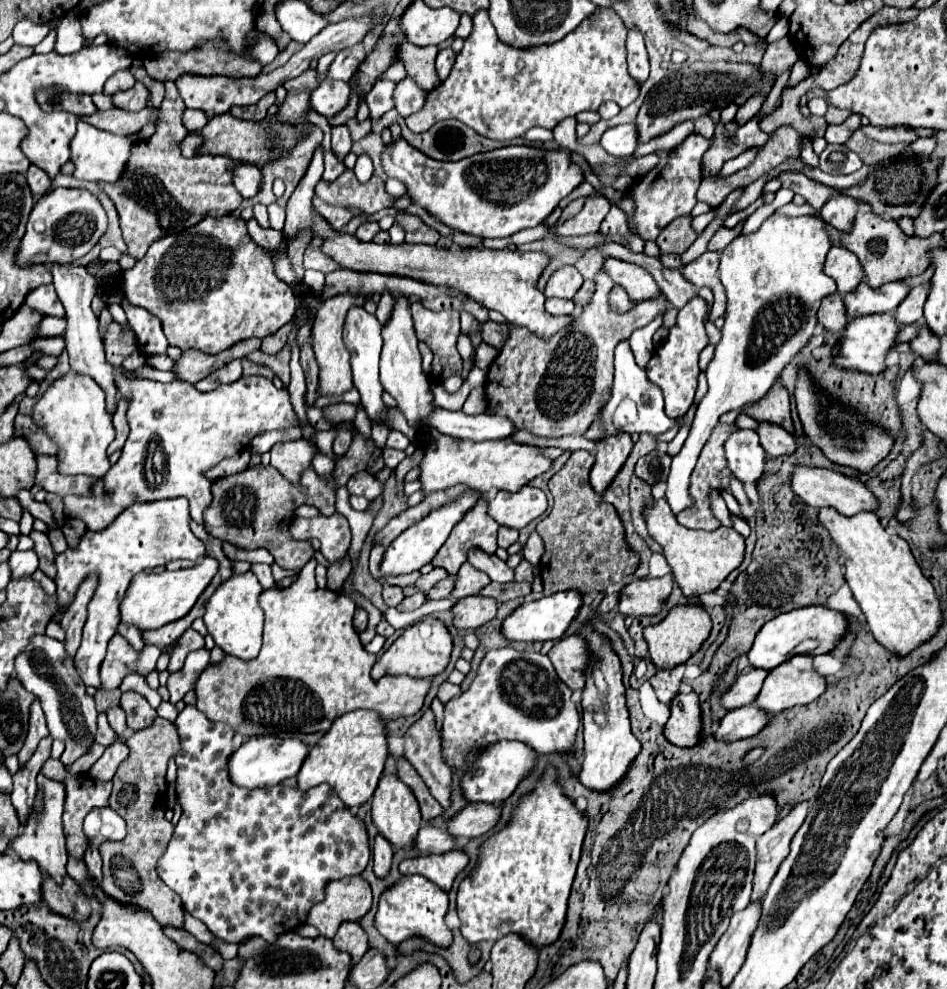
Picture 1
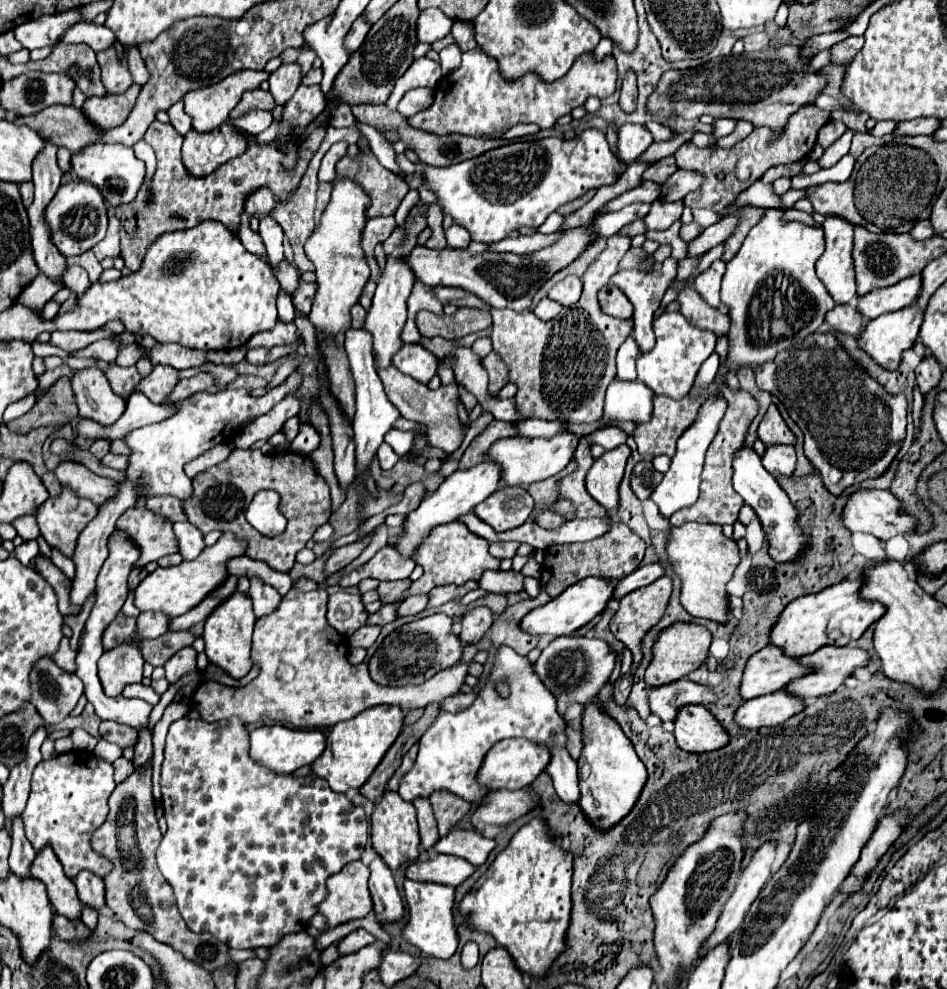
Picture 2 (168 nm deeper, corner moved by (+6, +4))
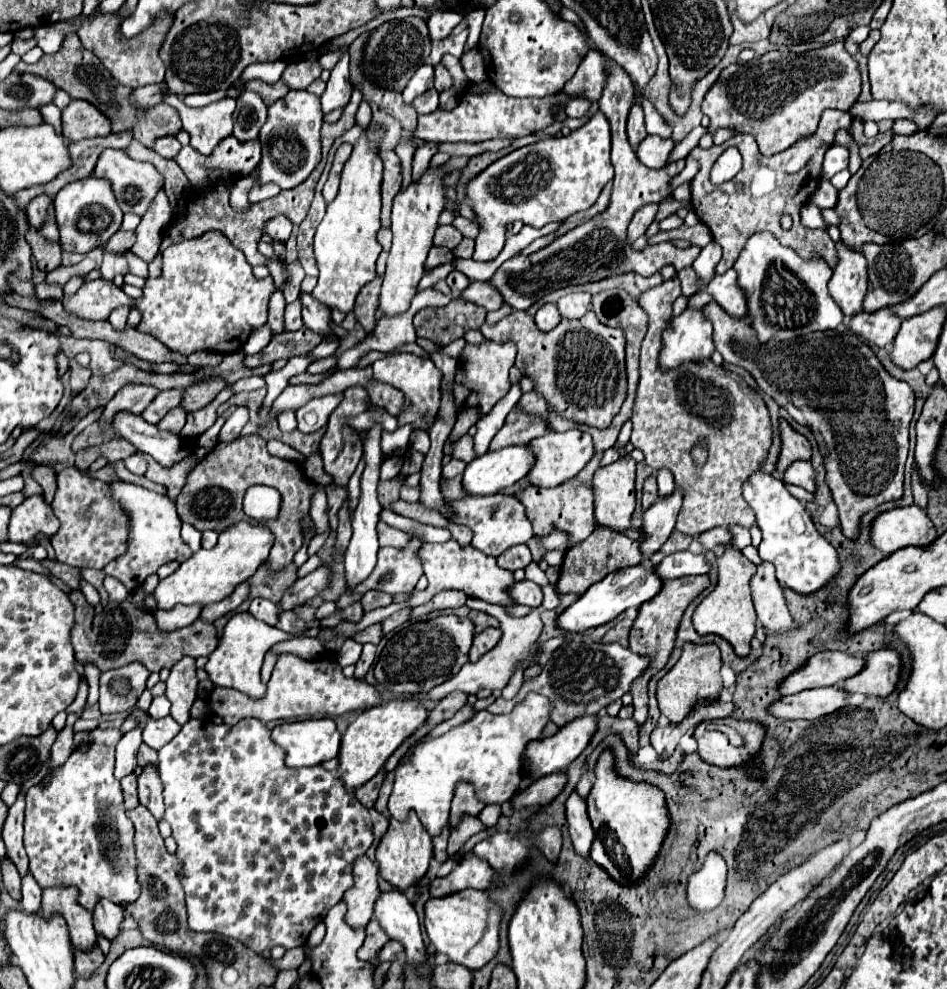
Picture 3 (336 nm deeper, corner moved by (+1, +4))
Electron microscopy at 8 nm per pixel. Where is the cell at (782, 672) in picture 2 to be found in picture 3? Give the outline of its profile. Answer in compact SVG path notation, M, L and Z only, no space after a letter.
M819 651L811 655L799 669L789 673L779 685L781 695L793 695L803 689L837 685L843 679L859 673L863 669L863 659L841 651Z

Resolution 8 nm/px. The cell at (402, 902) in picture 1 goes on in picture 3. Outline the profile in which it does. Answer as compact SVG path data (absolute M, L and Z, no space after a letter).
M463 889L447 897L431 897L425 903L425 929L431 945L437 953L447 955L449 961L465 965L467 969L481 969L495 957L499 949L499 921L501 911L477 889Z

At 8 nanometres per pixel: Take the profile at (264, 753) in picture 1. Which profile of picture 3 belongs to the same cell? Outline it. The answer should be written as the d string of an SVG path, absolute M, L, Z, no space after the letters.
M309 719L273 727L271 739L283 747L287 767L313 767L337 757L341 733L333 719Z

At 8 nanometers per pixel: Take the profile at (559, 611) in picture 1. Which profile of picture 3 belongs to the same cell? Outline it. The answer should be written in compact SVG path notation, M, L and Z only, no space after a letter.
M643 565L627 567L627 569L619 569L615 573L609 573L607 577L603 577L603 581L597 581L583 595L579 595L577 601L573 605L569 605L557 617L557 621L555 621L557 629L567 631L567 633L579 633L579 631L587 631L587 629L593 629L597 625L603 625L603 623L615 619L627 607L639 607L641 603L655 597L661 589L661 583L663 581L655 575L655 569L643 567Z

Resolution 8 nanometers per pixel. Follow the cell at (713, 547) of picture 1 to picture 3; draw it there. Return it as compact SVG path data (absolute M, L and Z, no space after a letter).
M725 545L723 555L717 555L717 585L715 589L697 605L693 613L693 627L699 635L717 633L727 639L737 655L747 655L751 647L751 637L755 635L755 609L751 599L749 581L755 573L755 565L733 545Z

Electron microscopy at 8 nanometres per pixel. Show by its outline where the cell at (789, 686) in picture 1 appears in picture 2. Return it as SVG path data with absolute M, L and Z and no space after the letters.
M822 647L816 653L804 657L808 665L814 665L816 671L792 681L786 691L802 699L814 699L838 691L846 677L850 677L858 667L866 667L870 661L868 651L858 647Z

